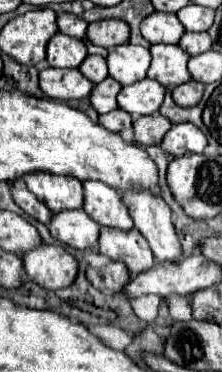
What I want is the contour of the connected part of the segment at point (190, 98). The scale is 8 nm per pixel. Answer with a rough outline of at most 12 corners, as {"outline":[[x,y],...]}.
{"outline":[[190,80],[172,90],[178,106],[200,102],[204,84]]}

